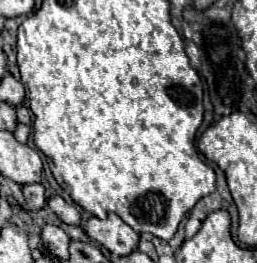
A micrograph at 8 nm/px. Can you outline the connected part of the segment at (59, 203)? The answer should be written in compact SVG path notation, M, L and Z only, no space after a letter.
M52 196L52 198L48 200L48 206L50 206L50 210L52 210L64 224L74 224L74 226L80 226L80 224L82 224L80 212L78 212L74 206L66 204L62 196Z

